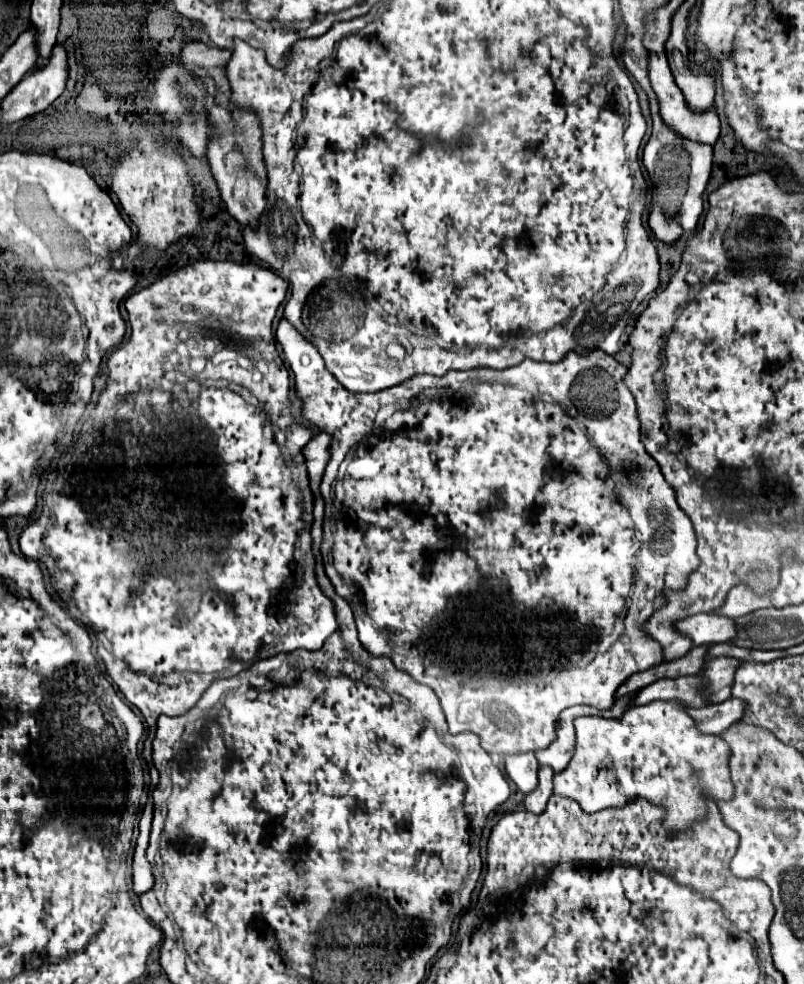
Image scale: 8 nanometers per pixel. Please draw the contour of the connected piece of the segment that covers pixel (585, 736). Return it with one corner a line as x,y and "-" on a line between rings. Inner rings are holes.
648,703
646,707
634,707
634,711
626,711
620,719
578,717
574,721
574,727
576,751
568,767
554,777
554,793
576,799
585,813
595,813
606,807
622,807
632,799
646,797
650,799
650,803
666,807
664,823
668,825
668,829
680,831
704,817
704,793
718,799
730,799
732,795
728,745
716,735
702,735
700,731
696,731
694,719
690,719
690,715
686,715
686,709
678,707
678,703

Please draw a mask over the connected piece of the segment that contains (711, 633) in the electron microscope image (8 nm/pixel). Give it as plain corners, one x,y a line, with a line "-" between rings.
700,613
680,619
674,627
678,633
690,637
694,645
726,643
734,637
734,621
712,613

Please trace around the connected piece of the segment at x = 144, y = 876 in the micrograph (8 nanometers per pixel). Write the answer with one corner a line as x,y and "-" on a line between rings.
144,817
144,827
140,829
140,831
144,831
144,833
140,833
138,835
138,841
136,841
136,851
134,851
134,865
132,865
132,881
134,881
134,893
136,895
142,895
142,893
146,893
146,891
150,891
152,889
152,885
154,885
154,875
152,875
152,865
150,865
150,861
146,859
146,847
148,847
148,833
146,831
150,831
148,827
146,827
146,823
150,821
150,817

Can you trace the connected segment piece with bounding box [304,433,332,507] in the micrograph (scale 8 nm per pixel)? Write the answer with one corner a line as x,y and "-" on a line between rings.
318,433
306,447
304,447
304,457
306,457
306,467
308,473
312,475
312,491
314,491
314,505
324,507
324,499
318,493
320,489
320,479
322,473
330,461
330,445
332,437
328,433

